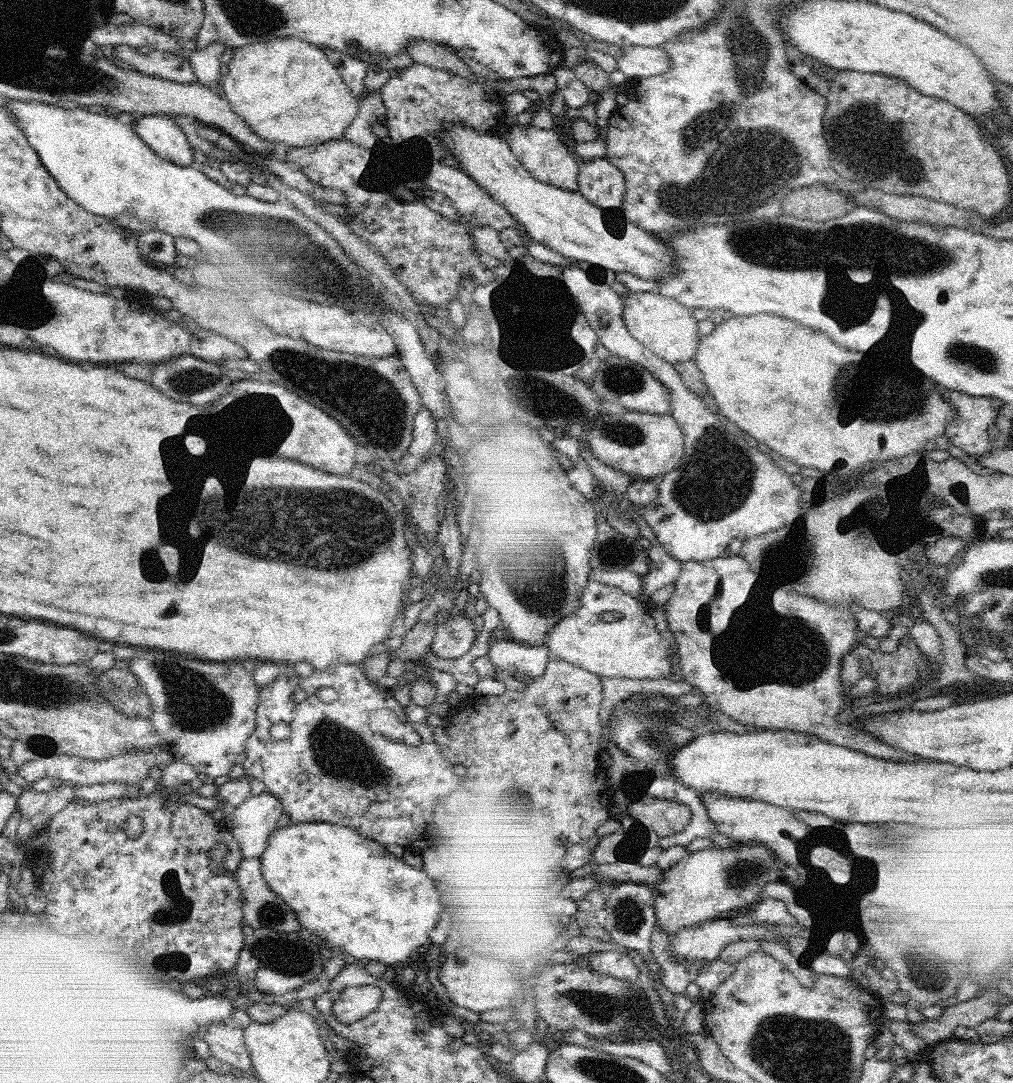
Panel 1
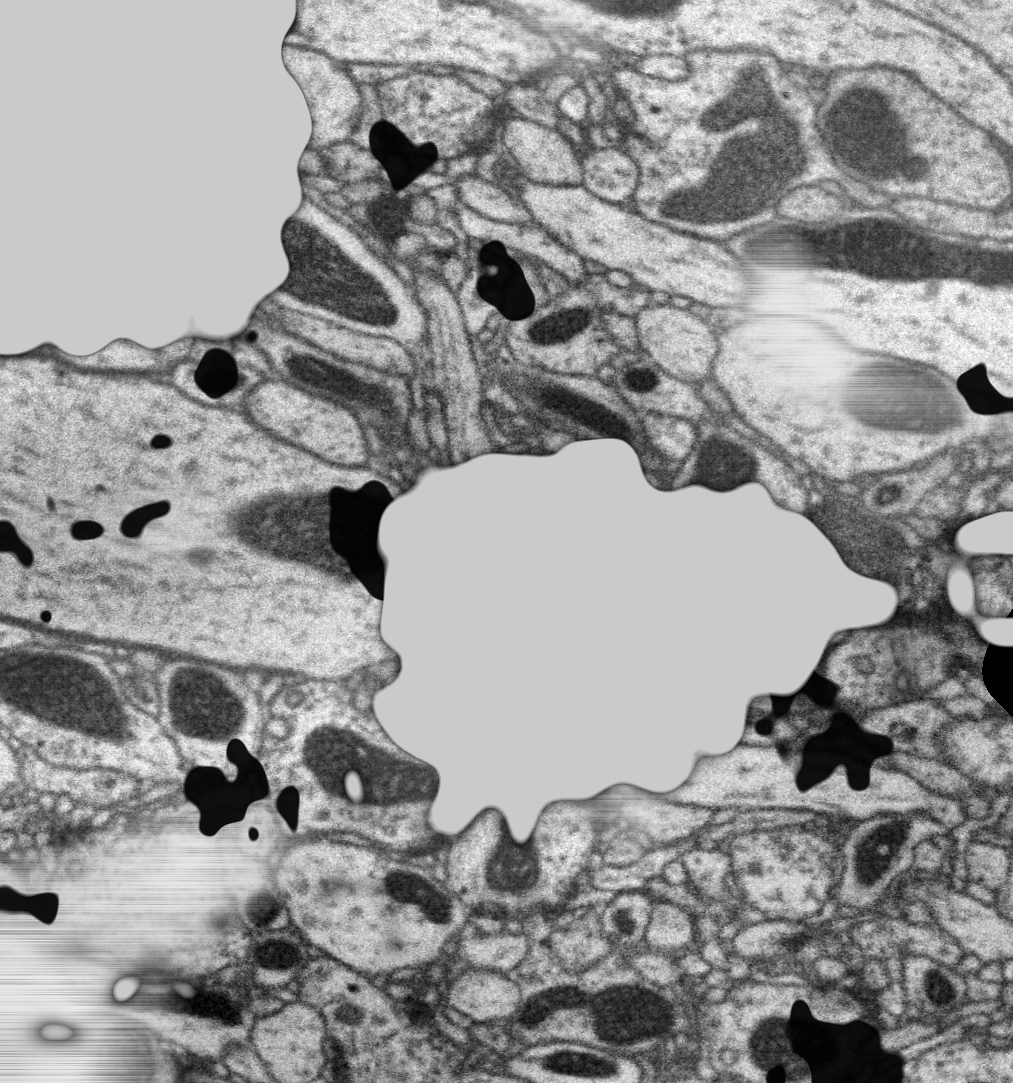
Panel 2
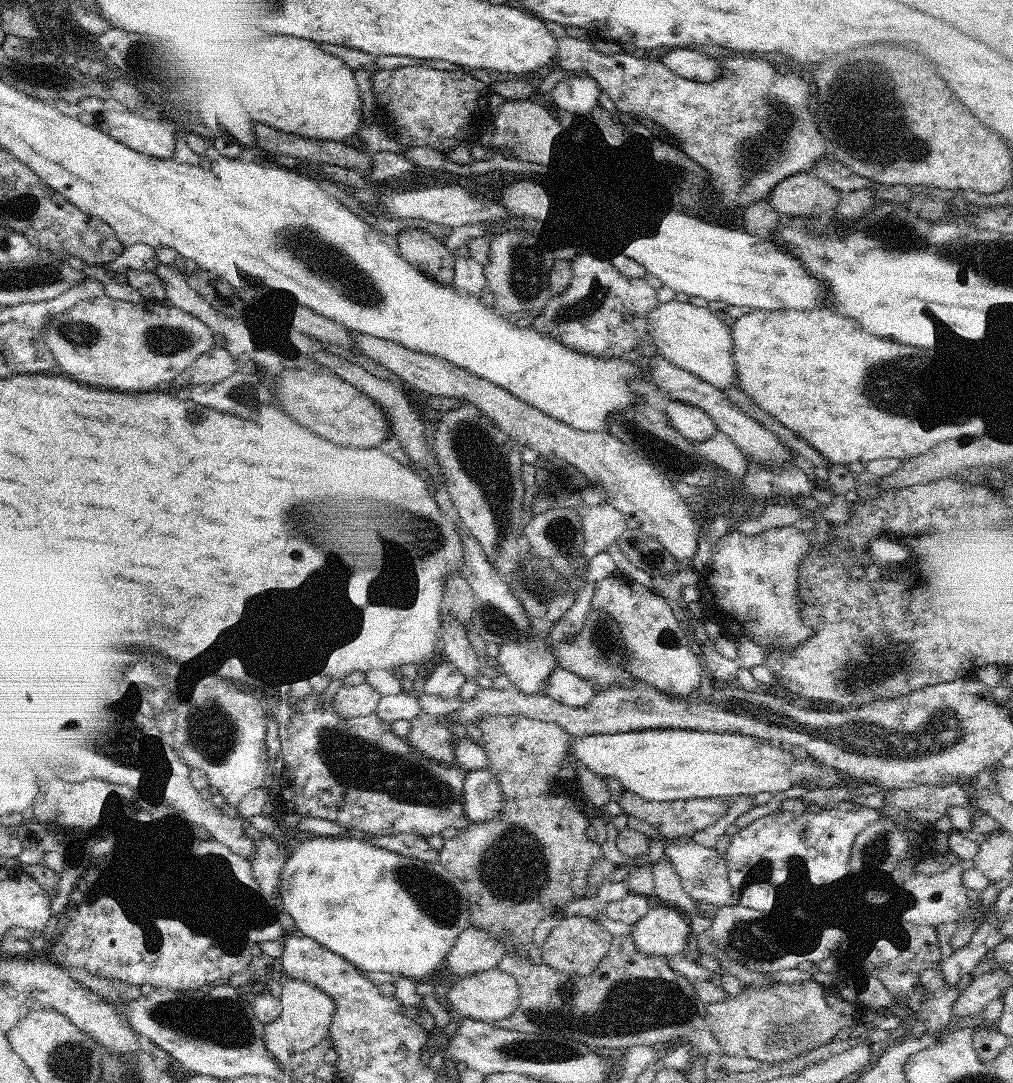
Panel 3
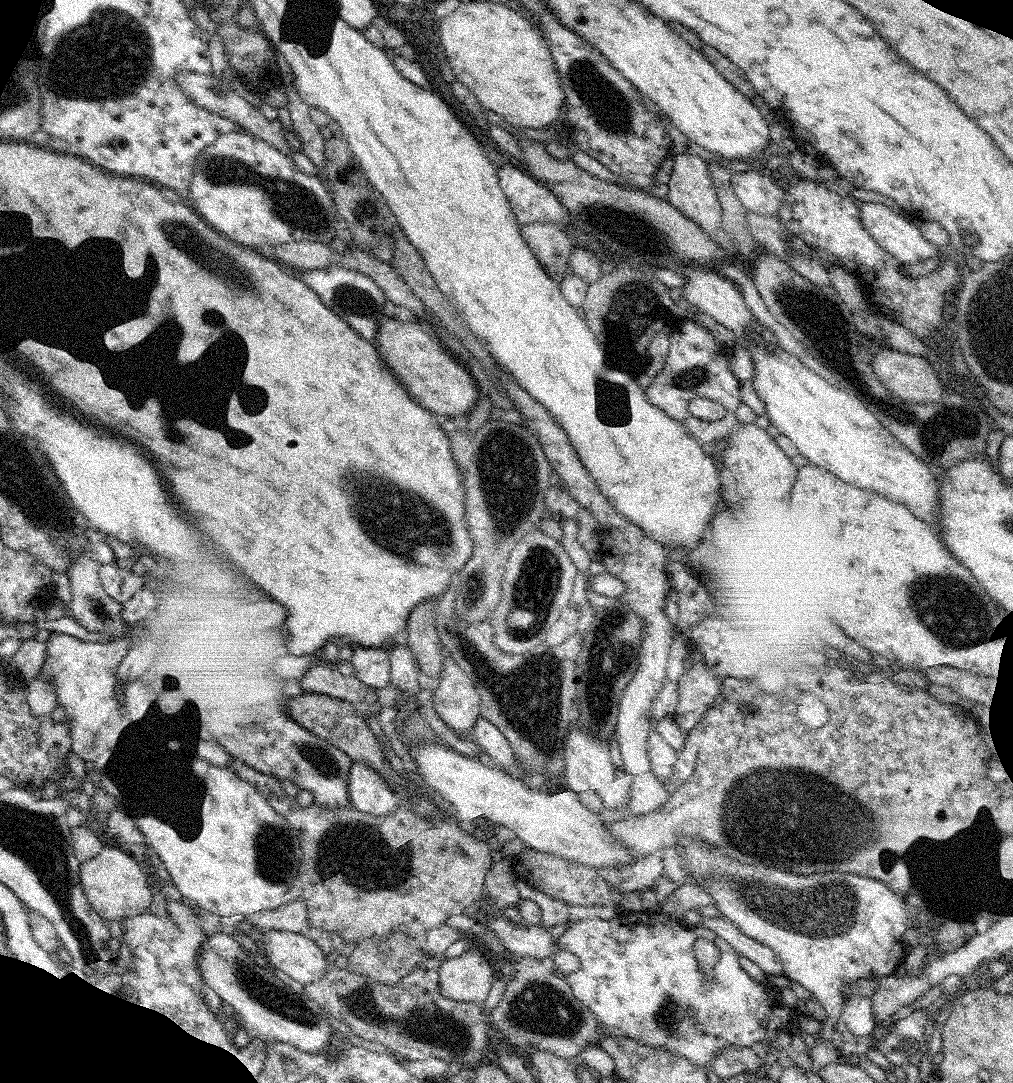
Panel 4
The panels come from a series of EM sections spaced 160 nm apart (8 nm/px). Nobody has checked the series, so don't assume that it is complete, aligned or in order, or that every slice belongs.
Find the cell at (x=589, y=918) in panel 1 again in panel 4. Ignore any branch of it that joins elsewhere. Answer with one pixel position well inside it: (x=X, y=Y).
(x=389, y=962)

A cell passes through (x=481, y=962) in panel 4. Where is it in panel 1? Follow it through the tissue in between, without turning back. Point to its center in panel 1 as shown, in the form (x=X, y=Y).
(x=708, y=882)

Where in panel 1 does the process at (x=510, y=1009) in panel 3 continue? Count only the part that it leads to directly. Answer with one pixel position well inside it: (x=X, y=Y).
(x=481, y=984)

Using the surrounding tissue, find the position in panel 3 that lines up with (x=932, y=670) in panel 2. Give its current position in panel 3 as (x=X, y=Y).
(x=931, y=658)

